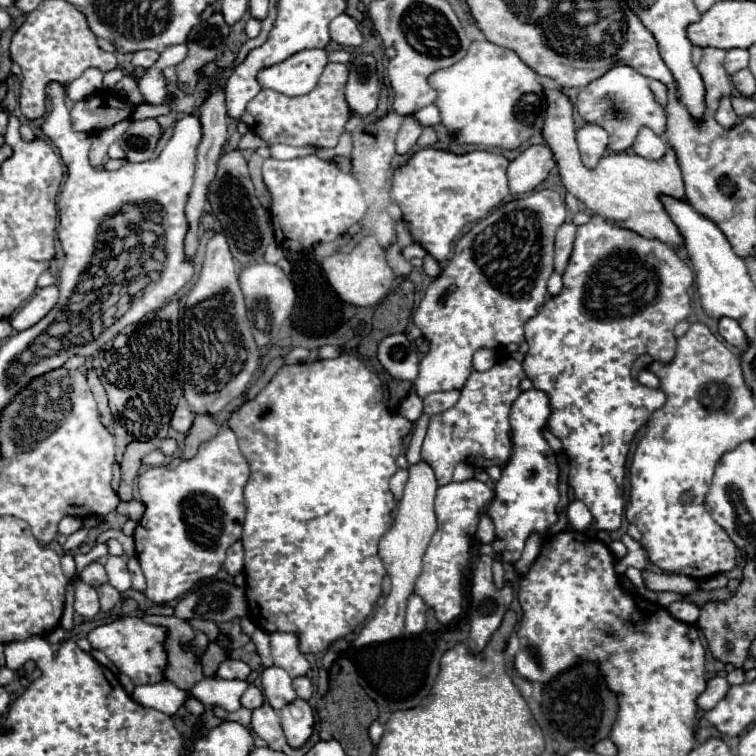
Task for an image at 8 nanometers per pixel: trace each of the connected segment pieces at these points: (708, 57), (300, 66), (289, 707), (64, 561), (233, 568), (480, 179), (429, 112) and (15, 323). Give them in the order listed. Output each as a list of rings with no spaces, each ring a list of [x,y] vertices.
[[[706,46],[698,64],[698,70],[706,86],[706,106],[710,114],[714,114],[720,96],[732,94],[732,76],[724,70],[724,56],[726,50]]]
[[[326,48],[302,50],[280,64],[264,68],[258,74],[258,82],[262,84],[262,88],[270,88],[286,96],[302,96],[316,86],[326,64],[328,64]]]
[[[296,698],[294,702],[286,704],[280,710],[280,718],[282,718],[282,728],[290,746],[298,748],[310,738],[314,728],[314,714],[306,700]]]
[[[66,552],[66,554],[61,557],[61,568],[66,578],[72,578],[72,576],[76,576],[76,564],[74,557],[72,554],[70,554],[70,552]]]
[[[234,542],[228,552],[226,552],[226,560],[224,560],[224,568],[230,572],[230,574],[238,574],[242,570],[242,564],[244,564],[244,546],[242,542]]]
[[[422,148],[394,170],[390,198],[400,206],[414,242],[438,262],[444,262],[460,230],[484,218],[510,194],[506,178],[508,164],[510,160],[504,154],[492,150],[456,154],[452,150]]]
[[[430,104],[430,106],[422,108],[422,110],[416,112],[414,116],[420,120],[422,126],[434,126],[434,124],[440,122],[440,110],[438,110],[436,104]]]
[[[46,286],[40,288],[36,292],[36,296],[32,300],[28,300],[12,318],[10,318],[10,326],[14,330],[24,330],[30,328],[32,324],[36,324],[36,320],[42,320],[58,302],[58,286]]]

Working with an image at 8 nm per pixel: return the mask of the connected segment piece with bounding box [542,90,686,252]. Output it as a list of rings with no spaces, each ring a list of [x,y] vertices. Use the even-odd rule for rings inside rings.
[[[546,90],[548,98],[548,118],[544,122],[544,140],[552,148],[560,178],[564,188],[582,200],[592,212],[600,214],[604,220],[632,230],[644,238],[654,238],[664,242],[672,250],[684,248],[684,238],[678,232],[676,224],[668,216],[664,204],[660,202],[662,196],[686,200],[682,172],[676,160],[674,148],[668,148],[660,160],[646,160],[638,154],[608,154],[604,156],[594,170],[588,170],[578,154],[576,138],[574,138],[574,118],[572,118],[572,104],[570,100],[558,90]]]

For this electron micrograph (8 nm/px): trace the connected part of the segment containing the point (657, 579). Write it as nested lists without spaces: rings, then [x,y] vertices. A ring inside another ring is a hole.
[[[644,570],[644,580],[650,590],[658,590],[658,592],[672,590],[672,592],[688,594],[698,588],[698,584],[692,578],[680,576],[680,574],[654,574],[650,570]]]

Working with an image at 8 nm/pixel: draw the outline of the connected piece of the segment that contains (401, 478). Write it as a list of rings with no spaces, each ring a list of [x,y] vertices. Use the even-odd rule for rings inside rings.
[[[398,470],[398,472],[390,478],[390,490],[392,490],[392,494],[394,494],[396,500],[402,498],[402,490],[404,490],[406,478],[408,478],[408,472],[406,472],[406,470]]]

